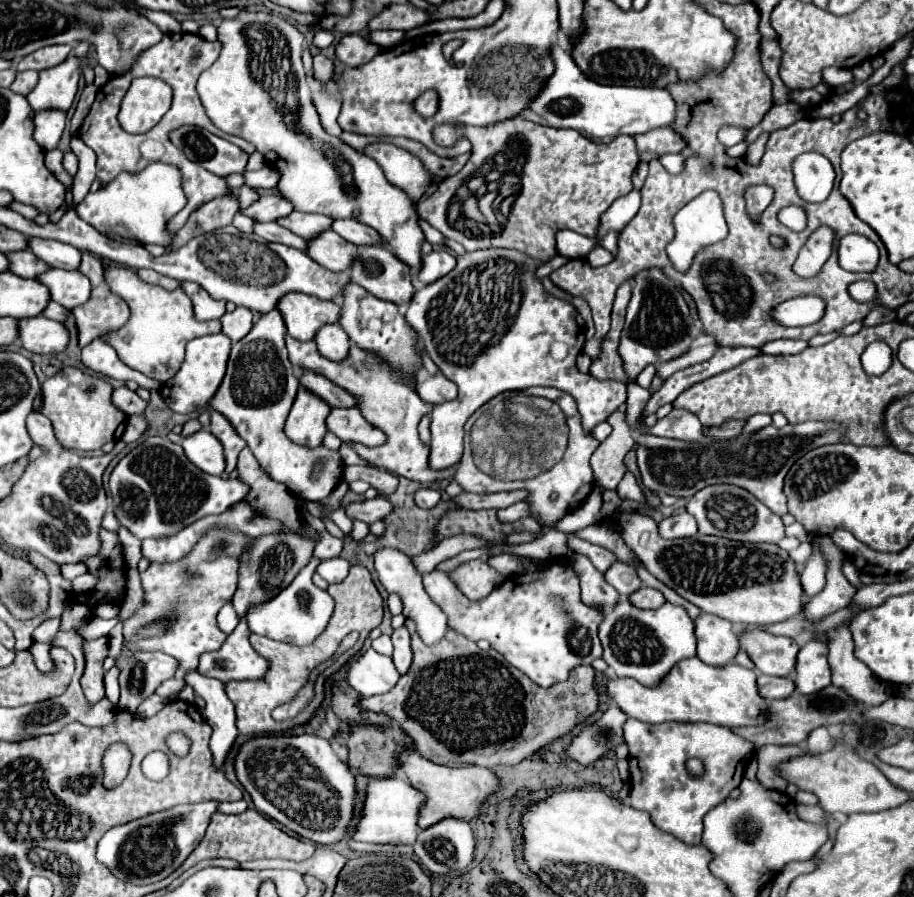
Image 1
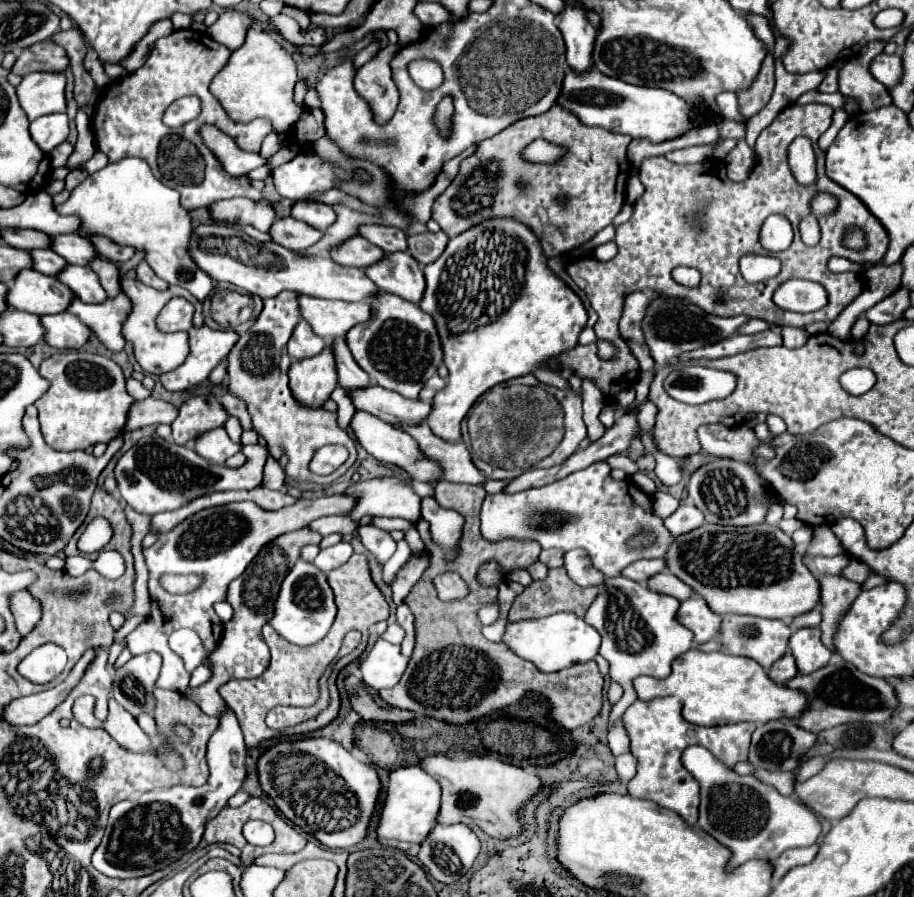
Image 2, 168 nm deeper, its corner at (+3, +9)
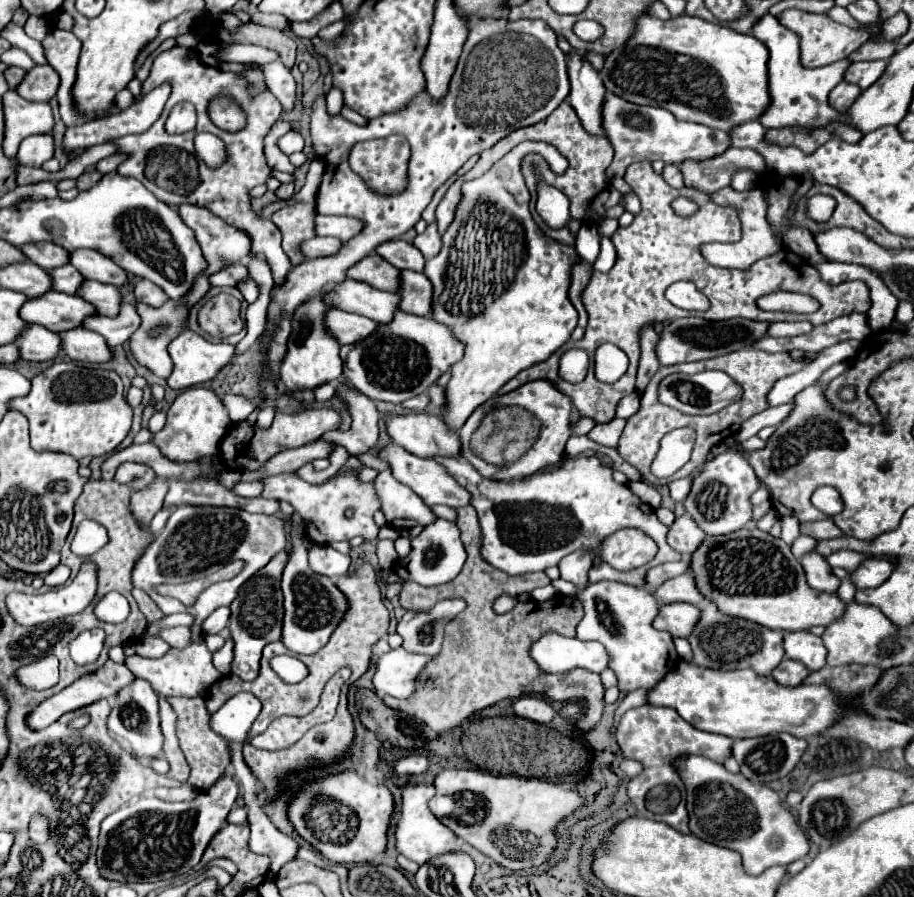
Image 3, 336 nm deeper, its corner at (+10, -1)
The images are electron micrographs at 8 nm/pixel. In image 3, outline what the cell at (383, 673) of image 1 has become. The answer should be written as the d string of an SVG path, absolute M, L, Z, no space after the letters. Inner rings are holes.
M404 648L390 650L376 662L372 678L374 690L394 698L408 698L414 692L414 676L426 666L426 662L430 662L430 656L410 654Z

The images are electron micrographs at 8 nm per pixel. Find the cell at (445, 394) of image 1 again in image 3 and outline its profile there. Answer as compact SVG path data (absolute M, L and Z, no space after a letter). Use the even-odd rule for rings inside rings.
M420 394L420 396L414 396L414 398L406 400L406 402L402 402L402 408L414 410L414 412L424 412L428 408L428 404L430 404L428 394Z

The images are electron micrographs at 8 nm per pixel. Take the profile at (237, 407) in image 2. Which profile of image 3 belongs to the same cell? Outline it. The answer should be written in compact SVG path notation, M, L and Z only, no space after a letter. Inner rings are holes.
M234 394L224 396L224 398L222 398L222 402L224 402L226 410L228 410L228 416L230 416L232 424L234 424L234 422L242 422L242 420L246 420L246 418L248 418L248 414L256 408L252 400L242 398L242 396L234 396Z

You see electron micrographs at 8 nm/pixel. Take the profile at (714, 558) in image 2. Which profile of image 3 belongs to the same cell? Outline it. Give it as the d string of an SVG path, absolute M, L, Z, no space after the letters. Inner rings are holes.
M742 528L726 536L706 536L690 556L690 572L700 594L714 602L722 614L748 618L774 630L794 632L808 630L810 626L828 626L846 608L838 594L812 590L790 546L758 528Z

